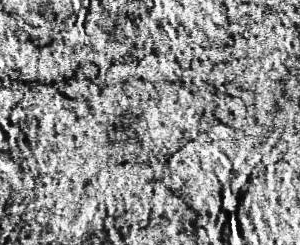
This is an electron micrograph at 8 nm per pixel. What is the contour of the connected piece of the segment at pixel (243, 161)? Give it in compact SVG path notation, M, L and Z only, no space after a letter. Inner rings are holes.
M214 124L200 132L196 138L188 140L168 158L162 174L162 184L178 194L198 214L216 214L221 210L231 212L238 204L242 186L250 174L260 168L260 158L262 148L252 134L224 124Z

